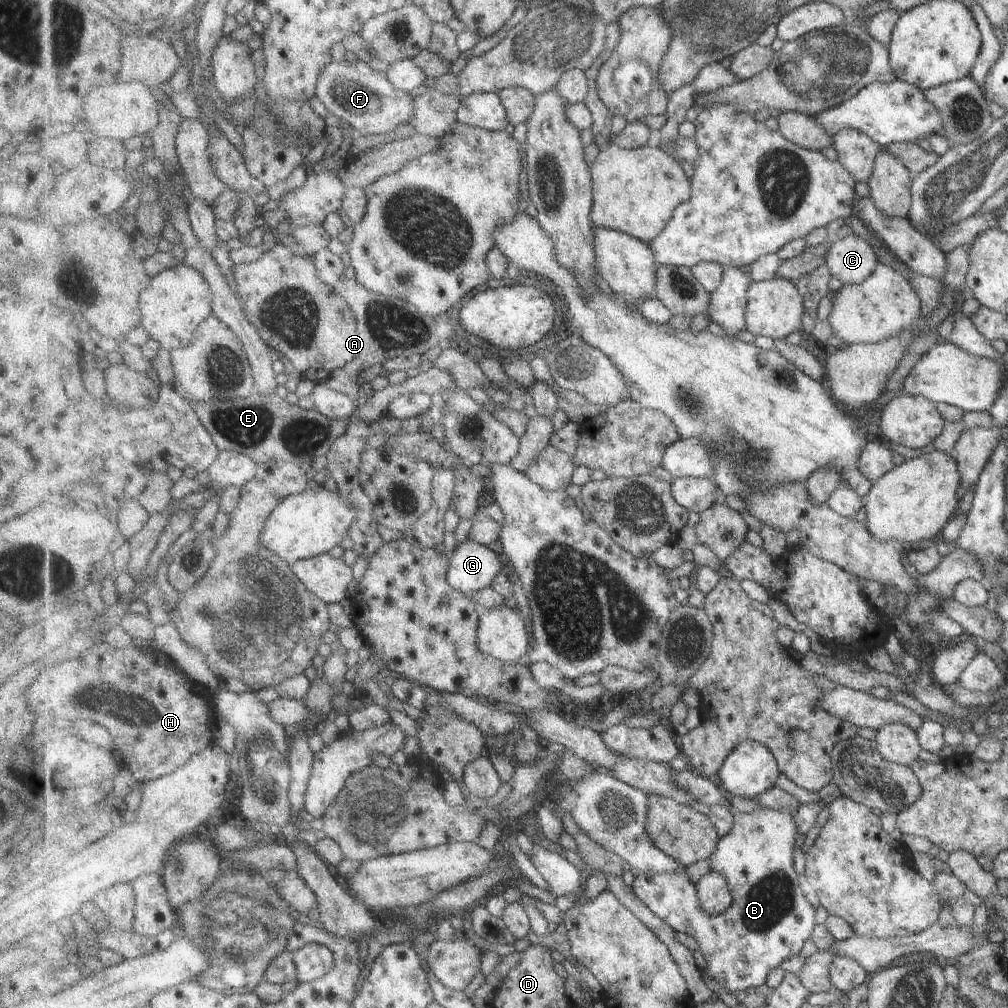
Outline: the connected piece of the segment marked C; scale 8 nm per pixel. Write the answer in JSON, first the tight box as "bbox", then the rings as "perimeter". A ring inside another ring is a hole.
{"bbox":[827,233,877,285],"perimeter":[[[853,233],[833,242],[827,258],[832,276],[843,285],[863,282],[877,264],[869,244]]]}

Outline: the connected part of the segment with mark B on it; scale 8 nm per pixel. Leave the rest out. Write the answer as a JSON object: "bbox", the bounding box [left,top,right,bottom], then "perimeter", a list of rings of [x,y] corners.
{"bbox":[631,808,815,990],"perimeter":[[[763,808],[746,814],[734,812],[731,832],[720,837],[720,844],[710,858],[710,868],[724,875],[732,890],[732,905],[720,915],[707,914],[700,907],[698,888],[689,880],[686,870],[674,873],[639,873],[631,886],[641,902],[664,920],[677,933],[685,933],[698,940],[701,954],[707,962],[707,970],[714,980],[726,990],[756,989],[768,982],[772,970],[780,967],[787,958],[801,954],[805,942],[810,940],[815,928],[815,907],[809,904],[797,880],[793,848],[797,826],[792,813]]]}

